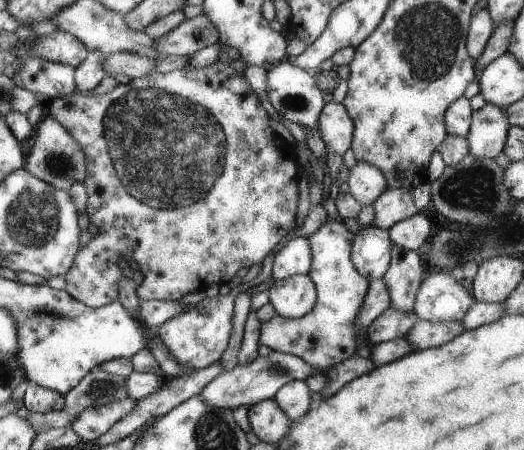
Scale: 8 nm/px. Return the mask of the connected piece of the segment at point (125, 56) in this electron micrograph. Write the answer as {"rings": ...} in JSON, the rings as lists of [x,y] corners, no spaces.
{"rings":[[[114,52],[103,59],[101,65],[108,76],[128,75],[128,77],[139,78],[152,71],[157,60],[145,58],[130,52]]]}

